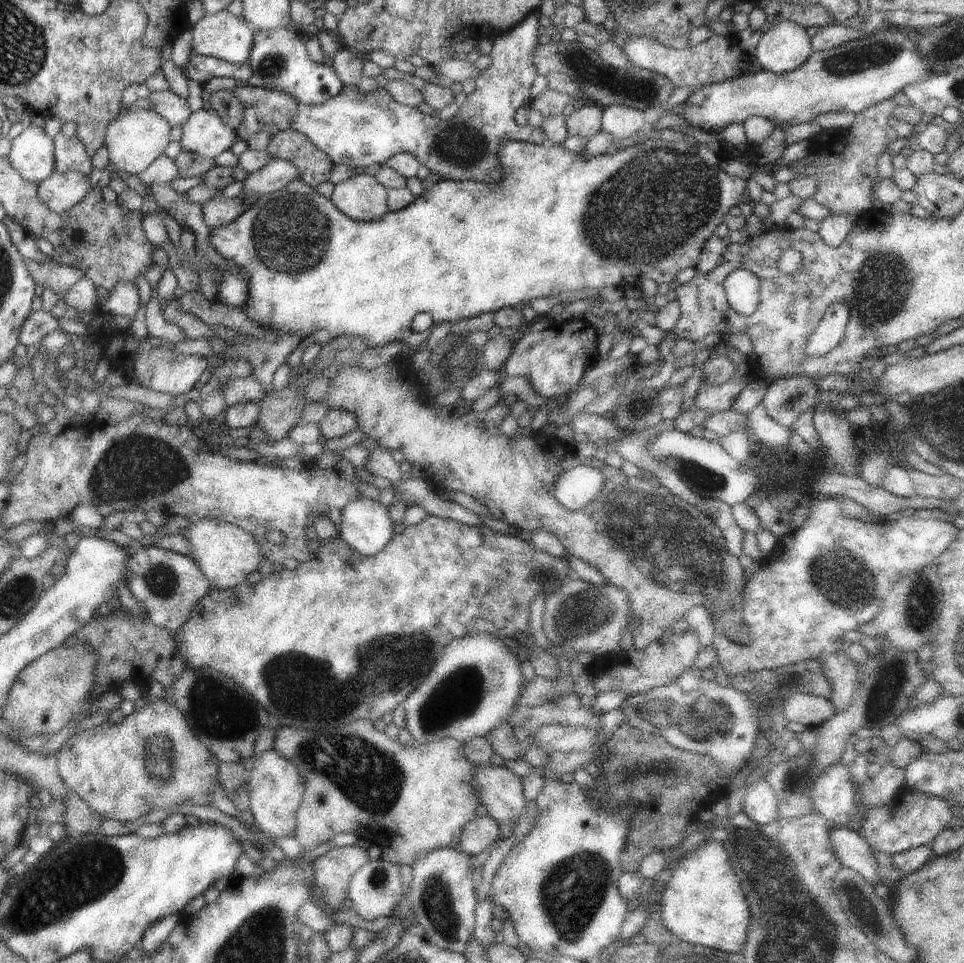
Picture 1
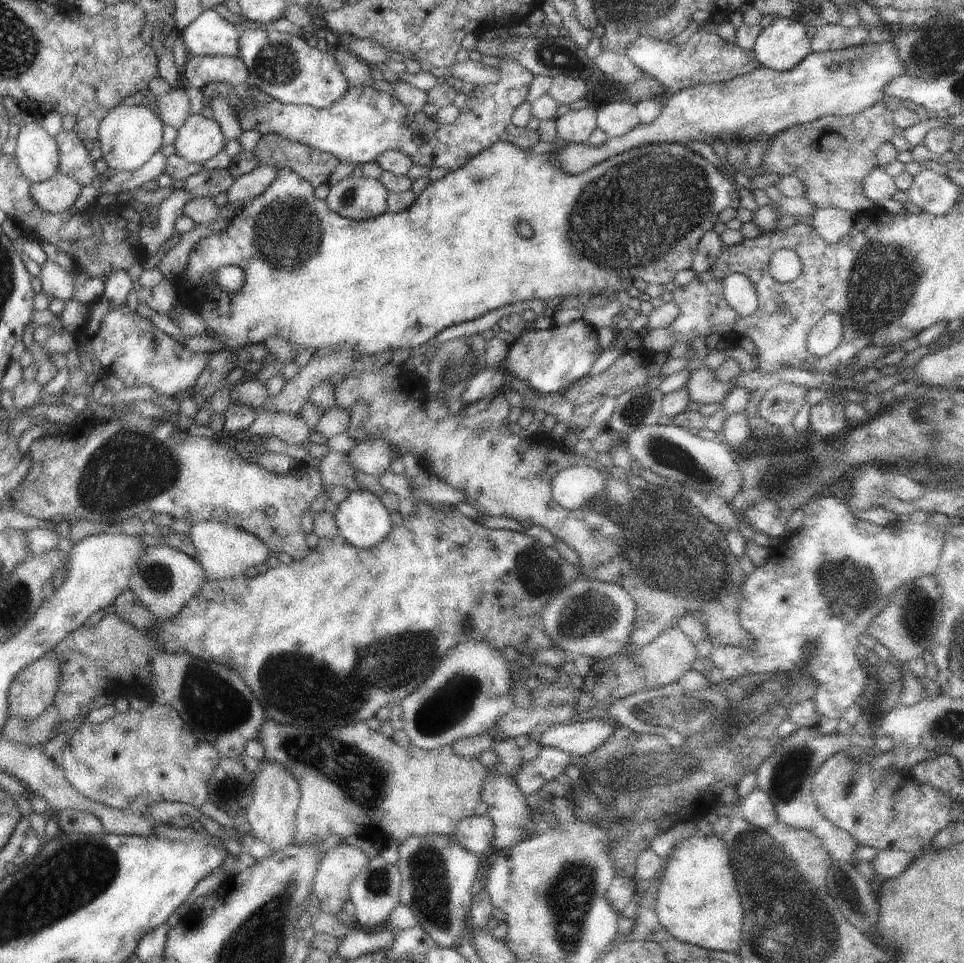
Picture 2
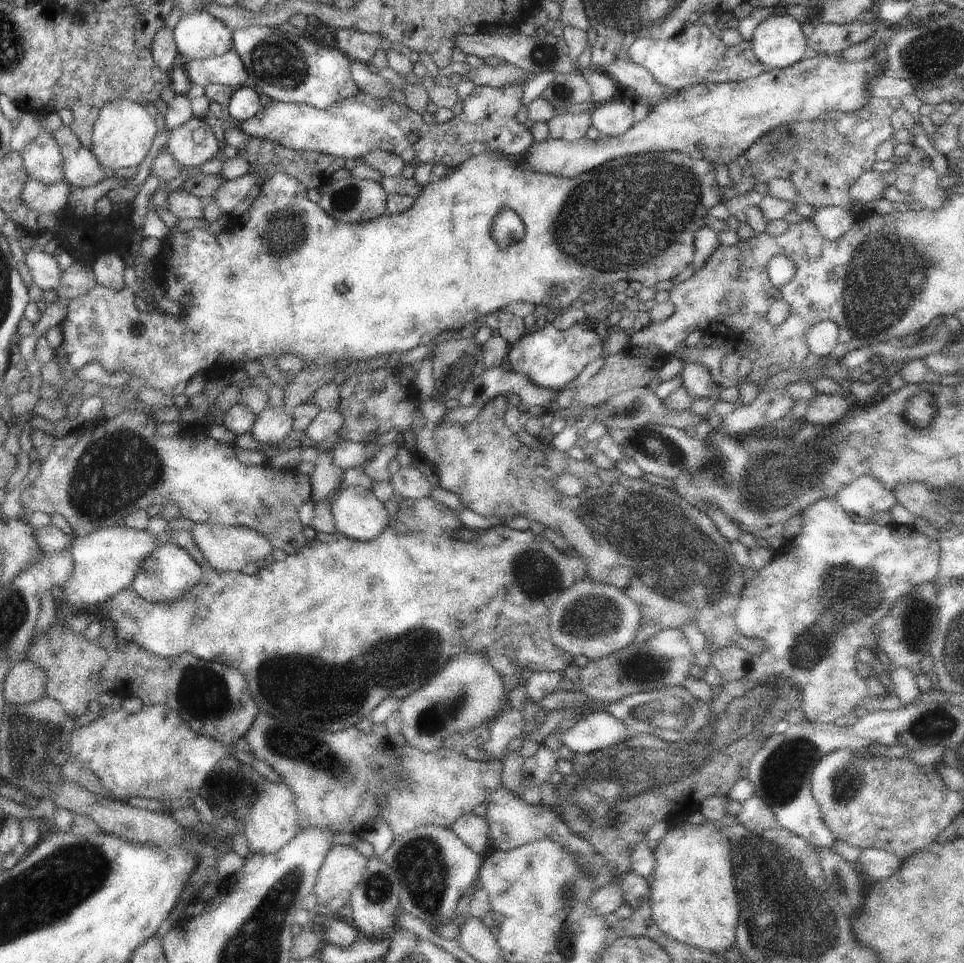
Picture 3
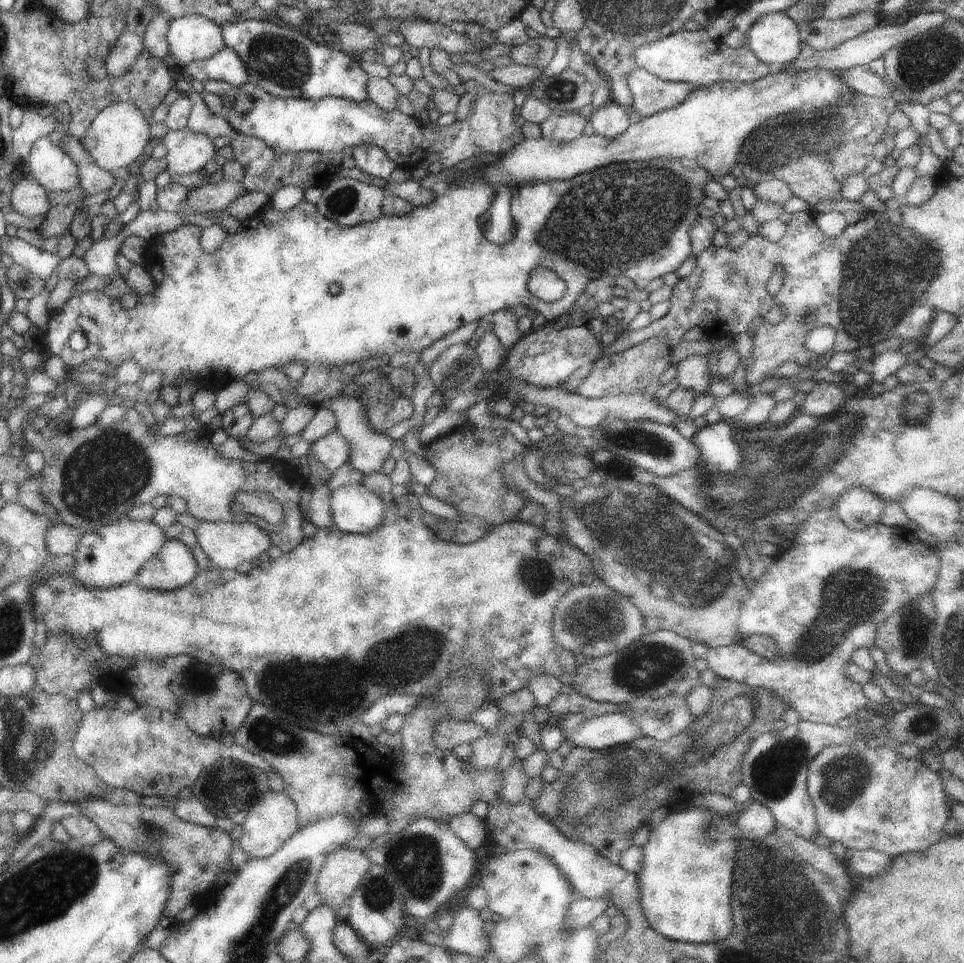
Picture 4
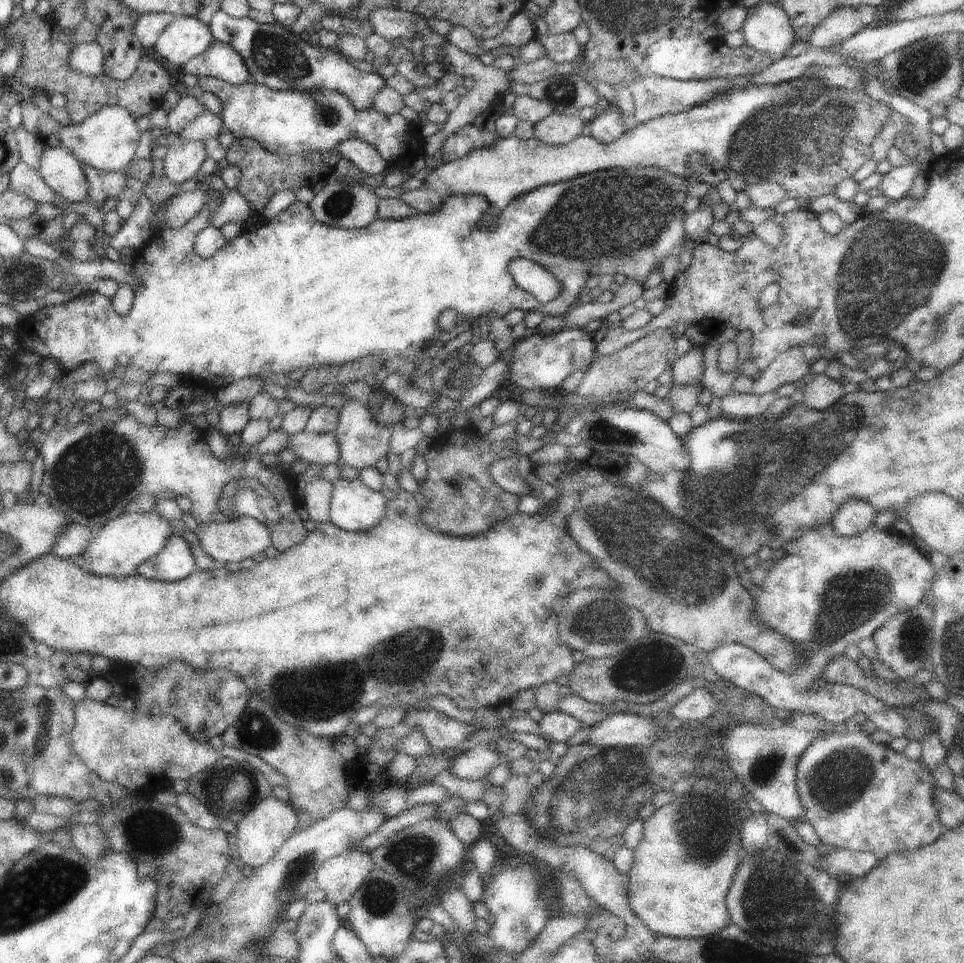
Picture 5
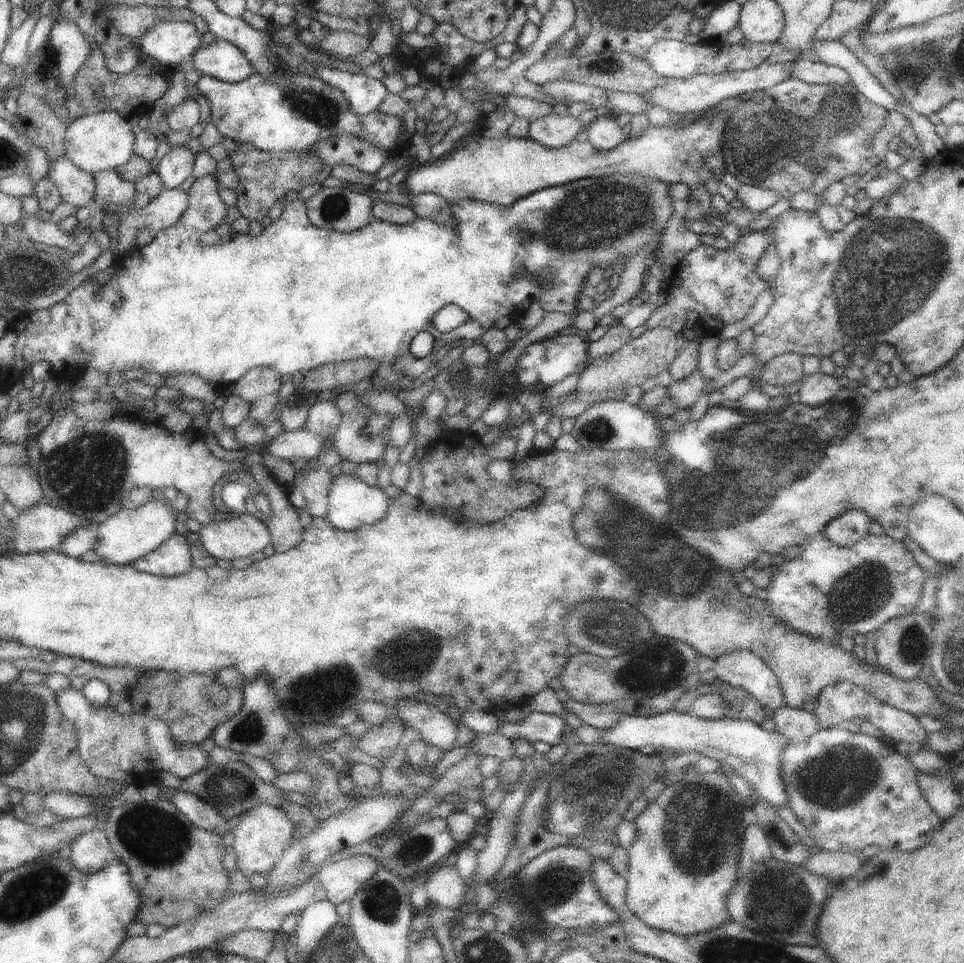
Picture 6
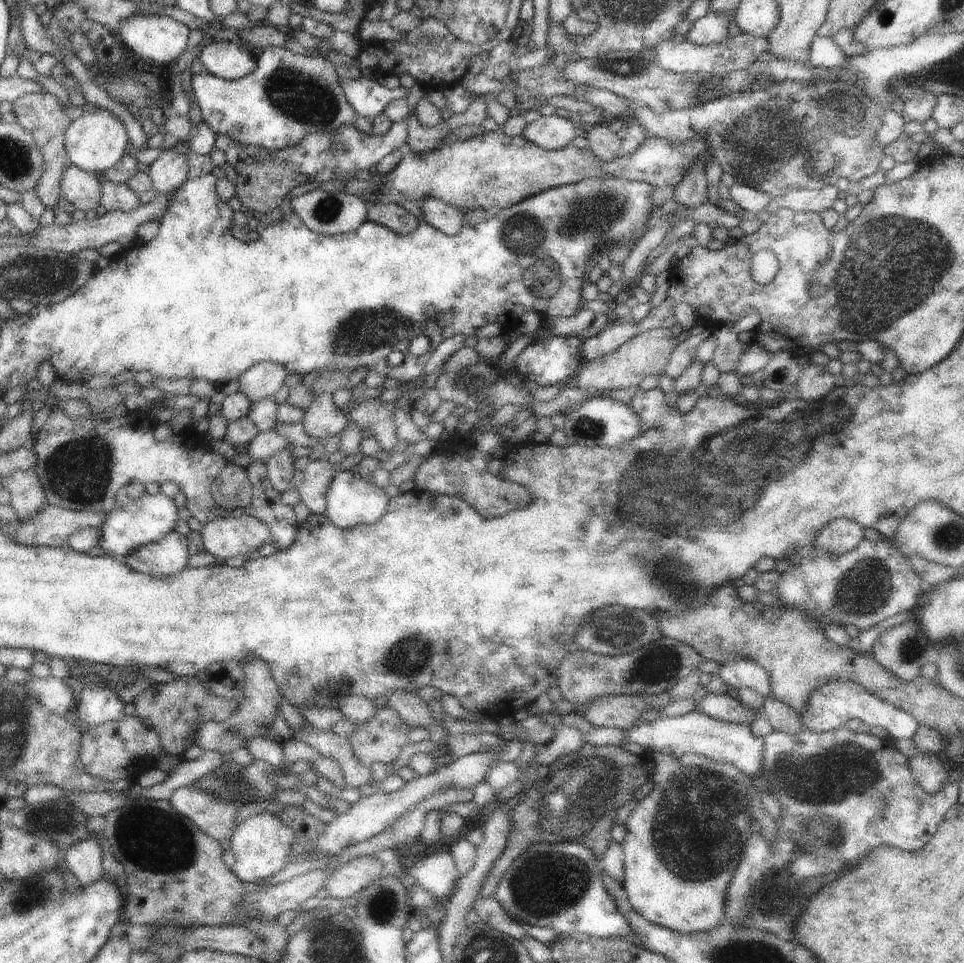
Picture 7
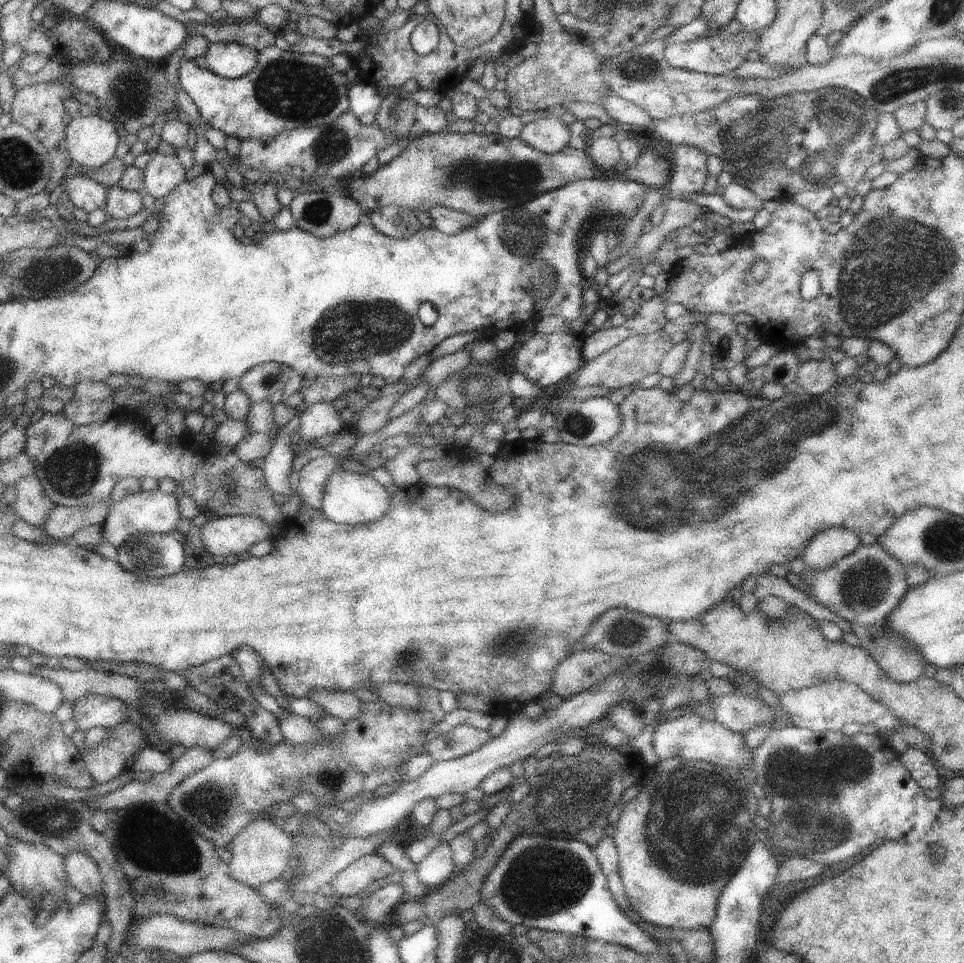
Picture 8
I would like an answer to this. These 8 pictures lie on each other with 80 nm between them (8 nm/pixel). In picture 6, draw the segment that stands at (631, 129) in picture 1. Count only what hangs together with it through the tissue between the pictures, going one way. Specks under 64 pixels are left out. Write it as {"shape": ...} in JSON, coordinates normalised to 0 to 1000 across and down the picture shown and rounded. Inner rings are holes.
{"shape":[[[639,119],[619,121],[614,129],[608,130],[609,146],[621,157],[634,157],[647,147],[648,139],[639,127]]]}

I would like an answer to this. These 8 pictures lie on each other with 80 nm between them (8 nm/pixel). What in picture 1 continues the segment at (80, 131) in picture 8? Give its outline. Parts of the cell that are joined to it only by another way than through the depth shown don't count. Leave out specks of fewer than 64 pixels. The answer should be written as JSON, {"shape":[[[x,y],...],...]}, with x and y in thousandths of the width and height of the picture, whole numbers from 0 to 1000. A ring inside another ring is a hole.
{"shape":[[[158,112],[131,113],[113,129],[109,139],[113,168],[118,170],[118,177],[139,182],[158,172],[159,166],[170,160],[170,155],[176,147],[174,137],[176,137],[177,132],[175,126]]]}

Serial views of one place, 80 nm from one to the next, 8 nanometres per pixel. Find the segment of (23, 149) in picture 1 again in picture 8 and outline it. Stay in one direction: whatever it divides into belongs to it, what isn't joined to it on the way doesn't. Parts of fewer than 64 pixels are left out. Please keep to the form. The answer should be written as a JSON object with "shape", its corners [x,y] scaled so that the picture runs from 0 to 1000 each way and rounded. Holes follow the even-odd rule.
{"shape":[[[77,181],[68,187],[65,199],[71,201],[77,215],[94,221],[109,219],[110,197],[106,191],[98,189],[95,185],[91,185],[87,181]]]}

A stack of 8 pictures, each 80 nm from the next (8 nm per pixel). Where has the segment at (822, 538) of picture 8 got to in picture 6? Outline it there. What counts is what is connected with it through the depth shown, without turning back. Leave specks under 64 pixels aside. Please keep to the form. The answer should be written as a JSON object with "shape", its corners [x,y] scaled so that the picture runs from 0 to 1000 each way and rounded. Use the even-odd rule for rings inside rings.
{"shape":[[[893,531],[876,532],[874,535],[863,539],[853,550],[854,556],[871,568],[883,568],[897,553],[901,552],[904,540]]]}

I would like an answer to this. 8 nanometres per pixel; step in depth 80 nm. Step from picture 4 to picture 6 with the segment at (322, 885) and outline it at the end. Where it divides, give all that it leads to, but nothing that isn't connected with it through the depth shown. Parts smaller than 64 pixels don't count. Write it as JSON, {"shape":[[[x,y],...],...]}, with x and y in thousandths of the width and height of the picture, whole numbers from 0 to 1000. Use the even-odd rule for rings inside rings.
{"shape":[[[364,888],[334,899],[330,919],[338,925],[339,935],[350,940],[370,929],[396,901],[392,889]]]}

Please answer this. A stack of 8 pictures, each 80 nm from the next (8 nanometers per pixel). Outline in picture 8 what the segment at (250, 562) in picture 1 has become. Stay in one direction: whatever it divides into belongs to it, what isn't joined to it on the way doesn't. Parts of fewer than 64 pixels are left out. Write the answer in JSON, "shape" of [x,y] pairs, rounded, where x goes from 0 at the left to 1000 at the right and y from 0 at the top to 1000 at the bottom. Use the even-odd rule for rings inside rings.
{"shape":[[[263,536],[221,537],[210,546],[207,557],[214,571],[226,583],[255,573],[280,555],[280,545]]]}

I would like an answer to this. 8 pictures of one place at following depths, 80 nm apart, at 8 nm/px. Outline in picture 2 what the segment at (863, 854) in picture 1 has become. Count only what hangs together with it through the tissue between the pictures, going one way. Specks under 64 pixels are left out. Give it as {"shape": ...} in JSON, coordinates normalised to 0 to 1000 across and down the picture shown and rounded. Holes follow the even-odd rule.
{"shape":[[[849,753],[843,755],[828,755],[812,768],[809,766],[805,767],[802,772],[802,780],[784,799],[783,805],[785,806],[786,819],[791,820],[800,827],[807,854],[825,861],[834,861],[841,864],[852,872],[854,880],[861,886],[865,894],[880,897],[884,896],[887,899],[889,895],[884,893],[884,886],[891,877],[887,874],[887,870],[884,870],[879,864],[871,862],[851,843],[843,829],[841,814],[843,804],[850,800],[856,789],[861,787],[864,783],[876,781],[876,779],[883,774],[882,763],[869,760],[854,762],[849,759],[849,756]]]}

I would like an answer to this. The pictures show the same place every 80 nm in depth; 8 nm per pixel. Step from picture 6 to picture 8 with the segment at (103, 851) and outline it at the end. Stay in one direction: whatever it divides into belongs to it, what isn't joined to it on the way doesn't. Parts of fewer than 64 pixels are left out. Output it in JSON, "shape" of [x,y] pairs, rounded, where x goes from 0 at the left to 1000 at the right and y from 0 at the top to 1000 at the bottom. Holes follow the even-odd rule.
{"shape":[[[87,883],[75,885],[66,893],[68,913],[87,930],[106,930],[106,912],[102,897]]]}

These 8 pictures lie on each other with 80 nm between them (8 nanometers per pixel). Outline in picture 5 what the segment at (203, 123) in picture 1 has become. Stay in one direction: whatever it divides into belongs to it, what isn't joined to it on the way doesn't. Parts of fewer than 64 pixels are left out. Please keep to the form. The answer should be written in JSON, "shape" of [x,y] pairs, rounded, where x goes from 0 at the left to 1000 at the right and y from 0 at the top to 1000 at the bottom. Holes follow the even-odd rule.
{"shape":[[[178,137],[172,145],[174,152],[169,164],[170,183],[184,192],[193,189],[195,185],[204,184],[210,168],[216,163],[210,147],[194,146]]]}

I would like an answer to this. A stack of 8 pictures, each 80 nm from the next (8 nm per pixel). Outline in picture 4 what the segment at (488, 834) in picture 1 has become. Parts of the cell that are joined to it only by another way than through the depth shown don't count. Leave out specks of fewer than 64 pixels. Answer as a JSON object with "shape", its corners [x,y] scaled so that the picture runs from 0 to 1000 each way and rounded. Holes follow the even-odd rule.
{"shape":[[[485,843],[470,847],[464,856],[467,862],[477,872],[480,872],[488,883],[497,886],[506,866],[506,860],[504,860],[502,852]]]}

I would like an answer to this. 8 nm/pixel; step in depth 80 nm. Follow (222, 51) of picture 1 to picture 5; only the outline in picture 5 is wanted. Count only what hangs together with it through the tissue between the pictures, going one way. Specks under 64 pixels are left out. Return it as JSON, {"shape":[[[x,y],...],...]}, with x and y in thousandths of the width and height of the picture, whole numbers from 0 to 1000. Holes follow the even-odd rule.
{"shape":[[[187,17],[164,36],[158,56],[171,67],[191,69],[222,44],[218,25],[210,25],[201,18]]]}

